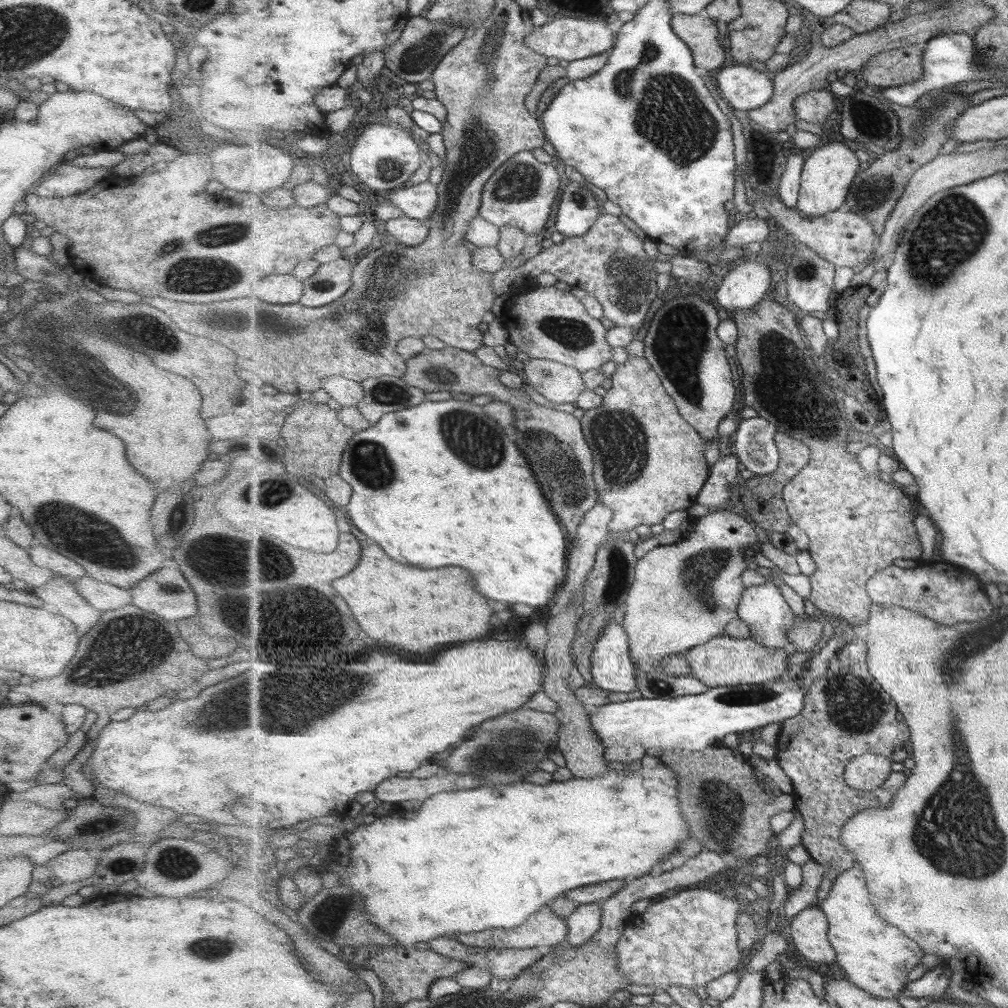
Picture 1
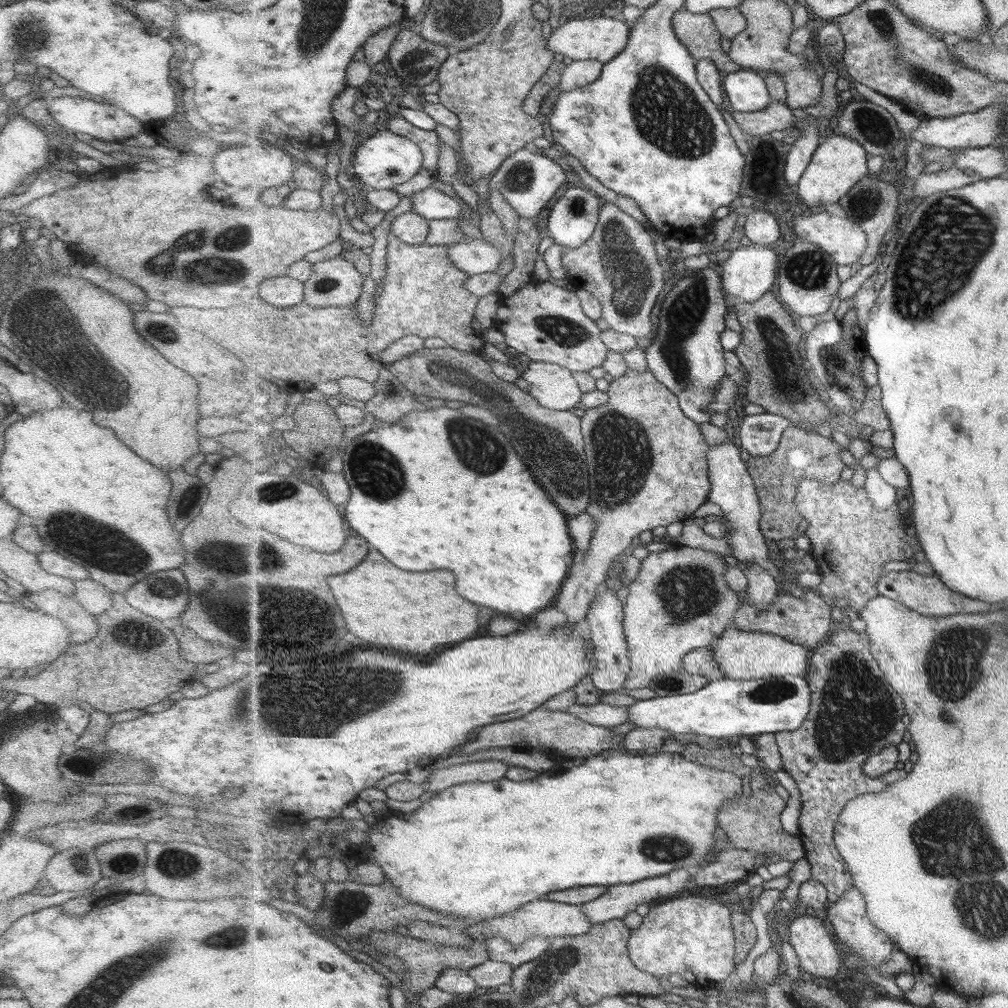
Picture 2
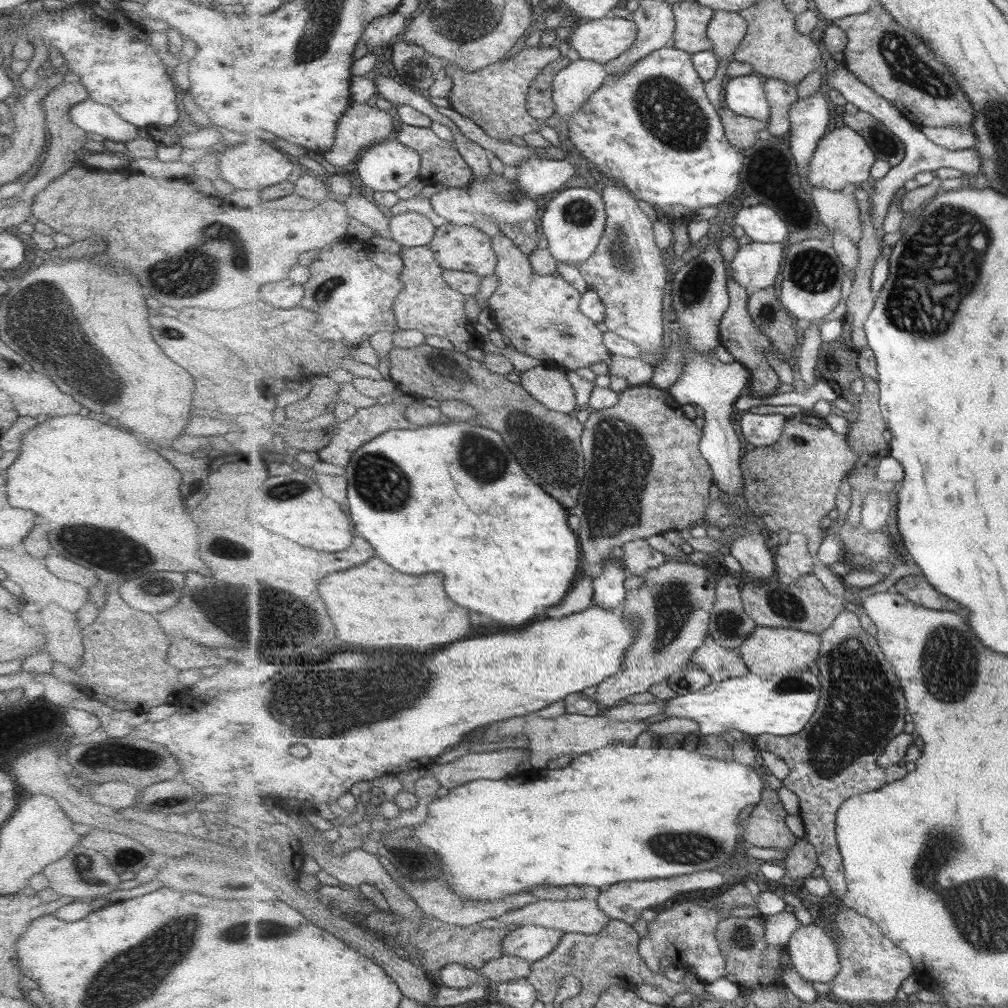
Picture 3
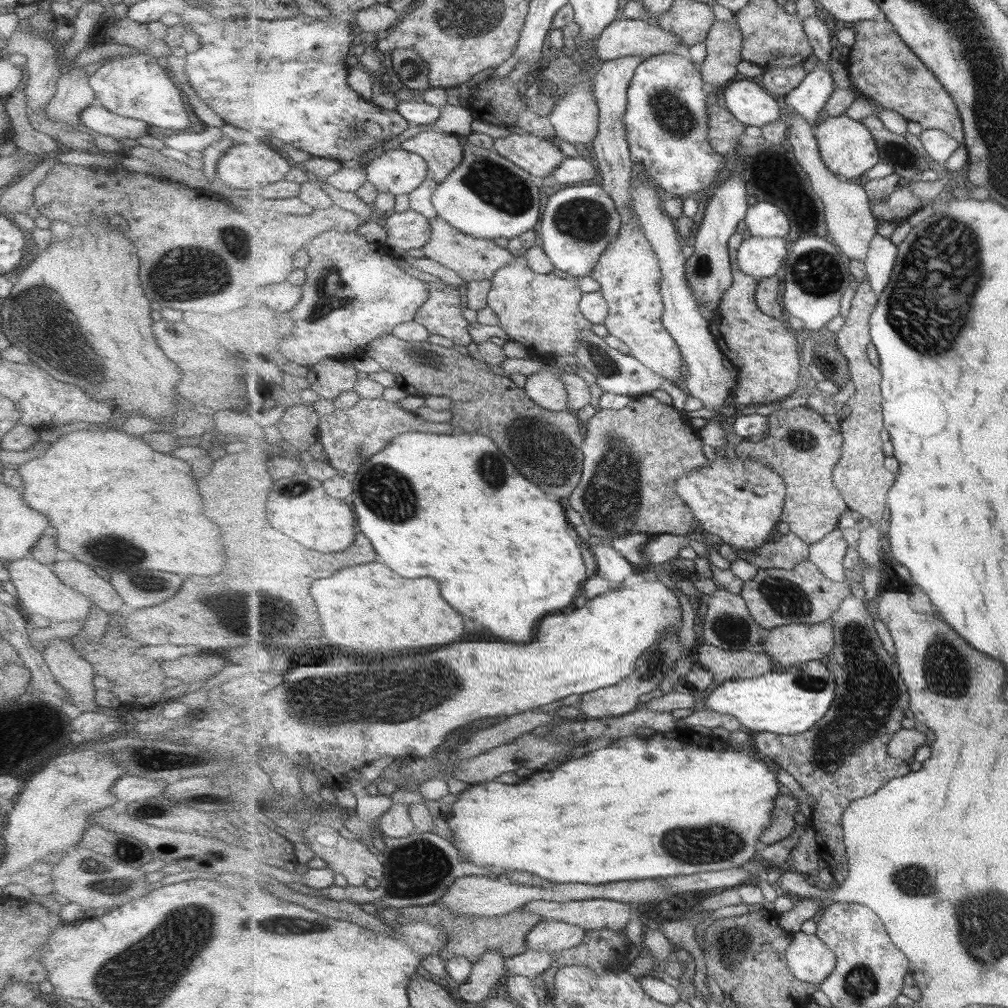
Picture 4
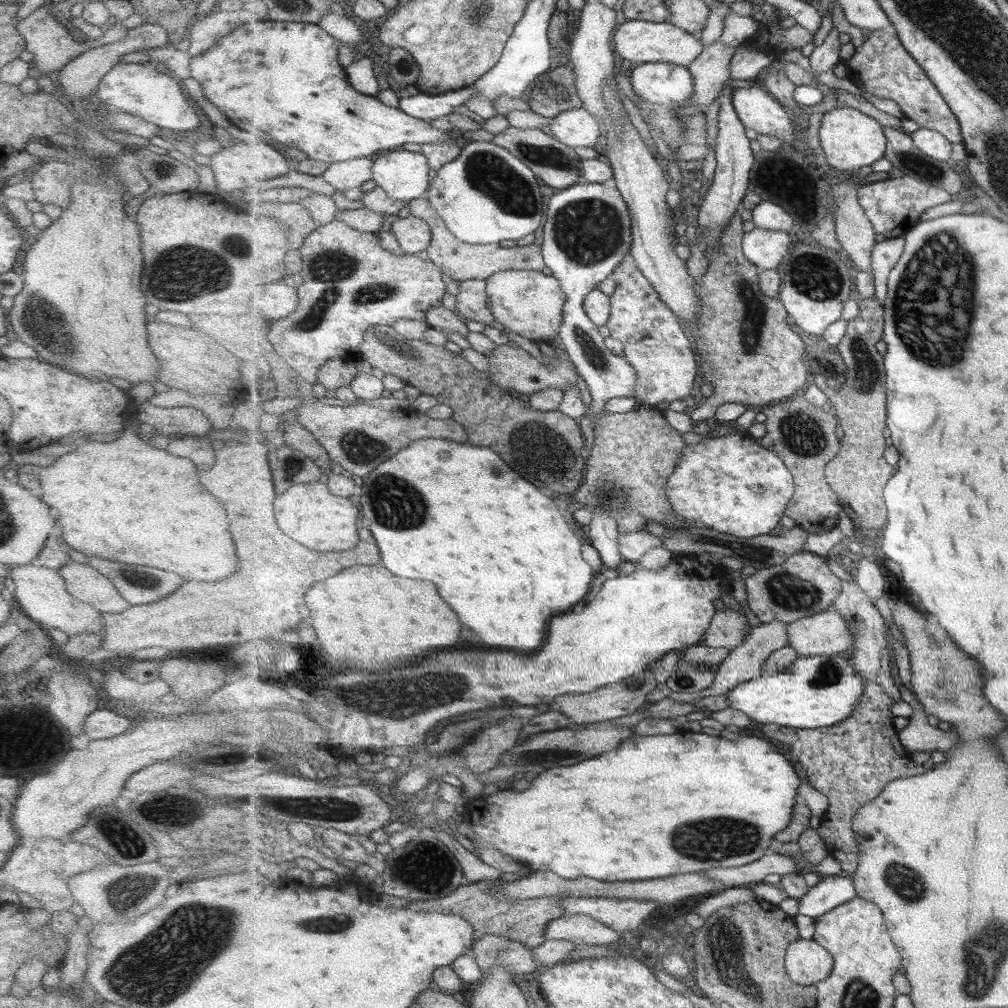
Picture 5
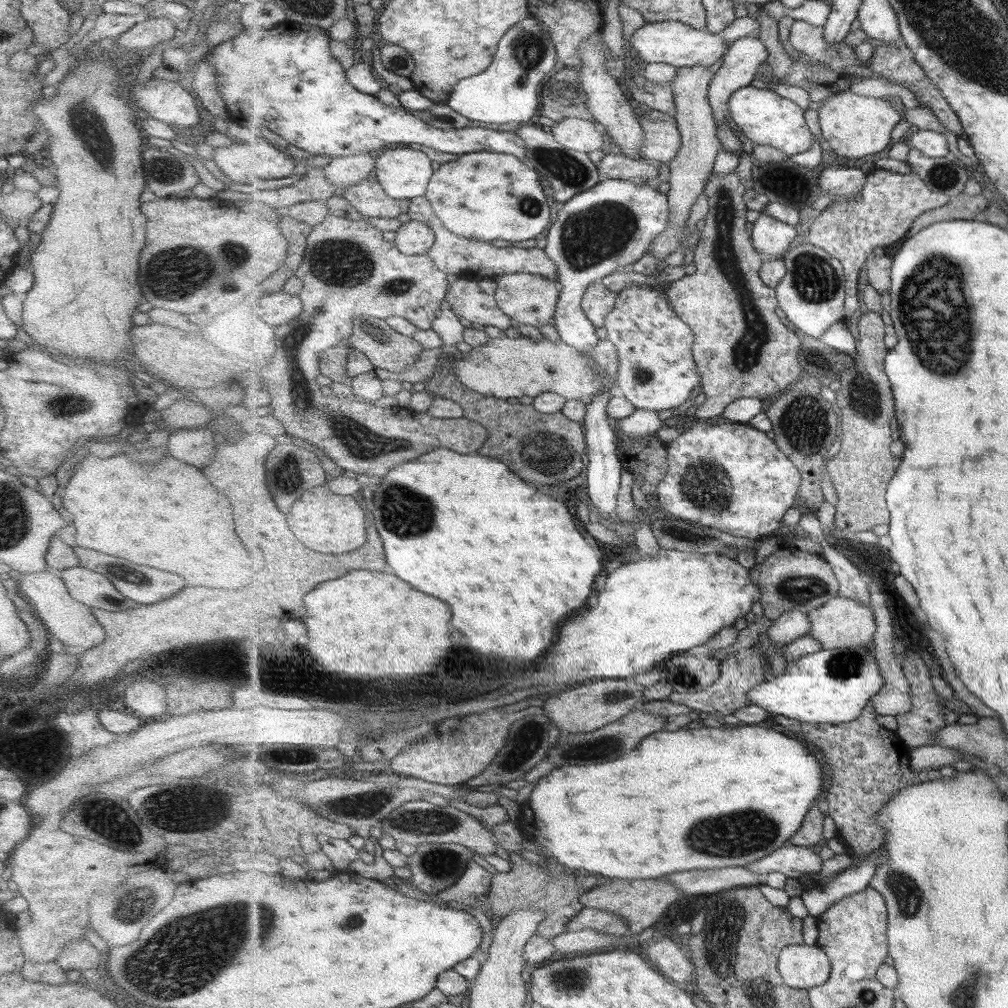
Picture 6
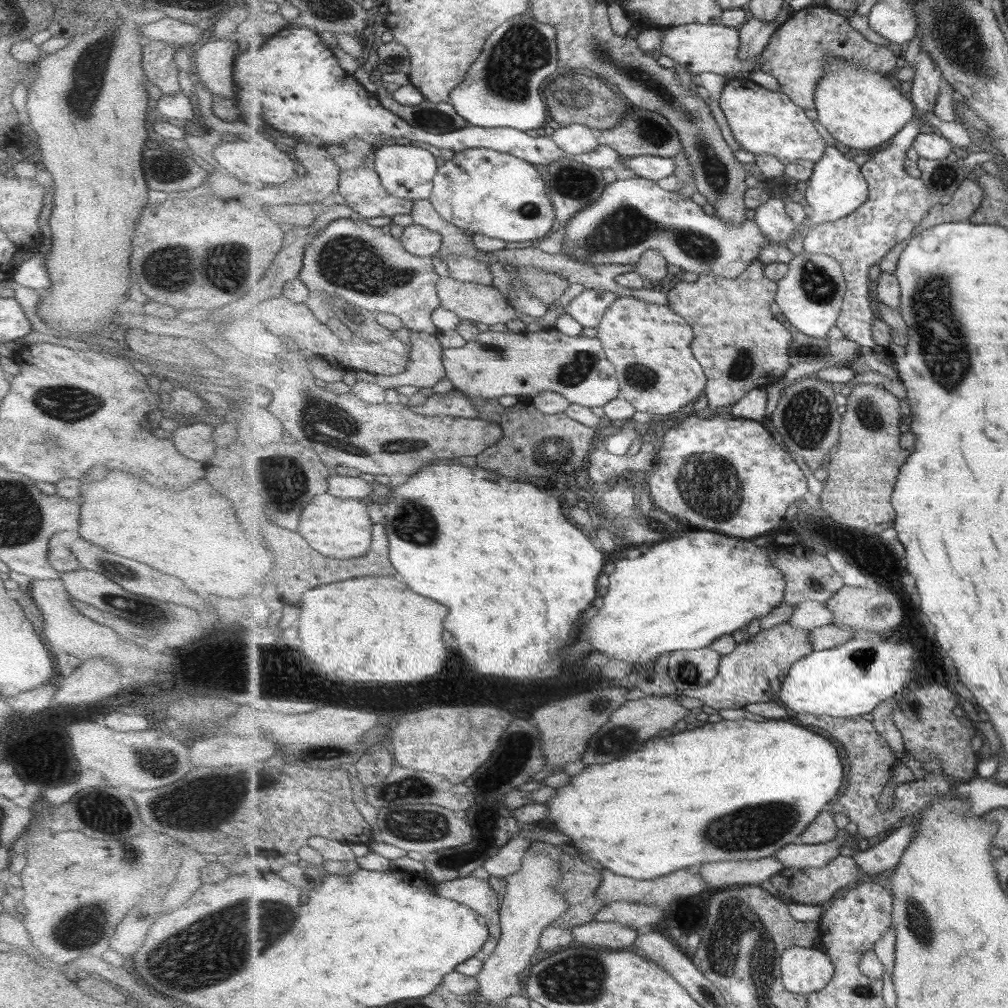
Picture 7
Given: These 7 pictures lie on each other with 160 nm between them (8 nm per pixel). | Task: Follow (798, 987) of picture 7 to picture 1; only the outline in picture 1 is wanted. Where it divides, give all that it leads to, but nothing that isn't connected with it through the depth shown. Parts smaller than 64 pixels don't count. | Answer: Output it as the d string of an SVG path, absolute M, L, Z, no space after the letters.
M819 906L802 910L789 926L792 942L809 963L833 963L837 953L828 937L830 922Z

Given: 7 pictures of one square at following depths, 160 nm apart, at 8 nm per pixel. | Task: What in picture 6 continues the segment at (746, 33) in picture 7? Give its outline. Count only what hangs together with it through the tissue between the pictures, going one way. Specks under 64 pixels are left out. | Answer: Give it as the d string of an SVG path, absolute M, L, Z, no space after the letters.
M756 36L740 38L737 42L730 45L730 49L721 60L719 70L711 81L709 98L718 125L718 136L722 142L723 149L731 154L741 156L743 153L743 142L741 142L741 138L735 136L735 130L731 126L732 112L729 108L729 101L738 90L751 86L751 82L757 76L757 70L761 68L763 62L768 61L769 56L767 45L760 38Z

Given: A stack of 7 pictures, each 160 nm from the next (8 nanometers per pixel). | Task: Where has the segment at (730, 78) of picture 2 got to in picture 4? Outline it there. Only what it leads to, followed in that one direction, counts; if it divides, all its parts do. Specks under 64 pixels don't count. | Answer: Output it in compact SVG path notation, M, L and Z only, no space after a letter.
M751 80L733 81L720 93L725 106L745 125L763 128L782 118L782 100Z

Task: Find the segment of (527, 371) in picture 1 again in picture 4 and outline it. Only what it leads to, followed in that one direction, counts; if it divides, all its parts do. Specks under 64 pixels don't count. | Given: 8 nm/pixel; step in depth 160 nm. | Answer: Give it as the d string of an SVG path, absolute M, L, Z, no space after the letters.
M538 370L529 376L524 388L528 395L543 408L553 412L568 410L569 393L560 375Z

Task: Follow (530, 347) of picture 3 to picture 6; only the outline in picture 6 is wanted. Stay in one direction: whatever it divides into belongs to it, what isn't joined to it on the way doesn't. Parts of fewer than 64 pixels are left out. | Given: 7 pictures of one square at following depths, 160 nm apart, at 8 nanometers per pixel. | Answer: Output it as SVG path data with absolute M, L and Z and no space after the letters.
M529 273L503 275L494 280L498 286L495 291L498 305L513 320L541 328L555 319L561 293L558 283L548 280L544 276Z

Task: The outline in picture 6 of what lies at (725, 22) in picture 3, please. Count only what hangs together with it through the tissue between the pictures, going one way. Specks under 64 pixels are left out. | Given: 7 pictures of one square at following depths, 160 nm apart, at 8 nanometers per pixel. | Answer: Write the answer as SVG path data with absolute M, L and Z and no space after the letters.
M707 66L684 67L678 70L677 78L672 84L674 89L674 101L676 102L676 119L682 135L682 146L679 154L673 162L669 162L669 184L667 192L670 208L670 223L668 227L652 242L651 252L663 265L663 260L682 250L681 241L684 238L684 228L691 218L691 208L695 206L697 198L704 194L706 186L710 182L715 166L715 160L719 156L719 150L723 149L722 142L715 128L716 118L712 109L709 93L713 77L716 74Z

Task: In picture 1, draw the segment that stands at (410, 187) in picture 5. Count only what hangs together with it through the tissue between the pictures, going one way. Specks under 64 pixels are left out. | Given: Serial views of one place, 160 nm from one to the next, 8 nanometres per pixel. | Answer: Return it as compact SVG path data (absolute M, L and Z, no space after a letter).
M370 124L360 134L350 151L350 167L354 179L373 190L396 190L409 185L413 174L419 170L423 155L414 138L393 124Z

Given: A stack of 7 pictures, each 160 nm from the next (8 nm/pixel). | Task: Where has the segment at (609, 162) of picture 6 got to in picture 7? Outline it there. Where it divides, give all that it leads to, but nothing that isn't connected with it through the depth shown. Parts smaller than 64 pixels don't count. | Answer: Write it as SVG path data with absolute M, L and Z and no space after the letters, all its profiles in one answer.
M643 155L623 157L624 166L634 171L635 176L659 182L663 178L673 176L676 164L673 158Z

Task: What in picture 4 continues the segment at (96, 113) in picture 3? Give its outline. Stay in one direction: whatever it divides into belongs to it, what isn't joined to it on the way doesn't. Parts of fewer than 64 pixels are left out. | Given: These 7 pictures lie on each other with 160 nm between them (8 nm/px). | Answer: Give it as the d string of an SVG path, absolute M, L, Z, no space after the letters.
M97 103L81 109L78 115L80 123L88 129L117 140L143 137L147 135L147 128L150 128L142 120L119 116Z

